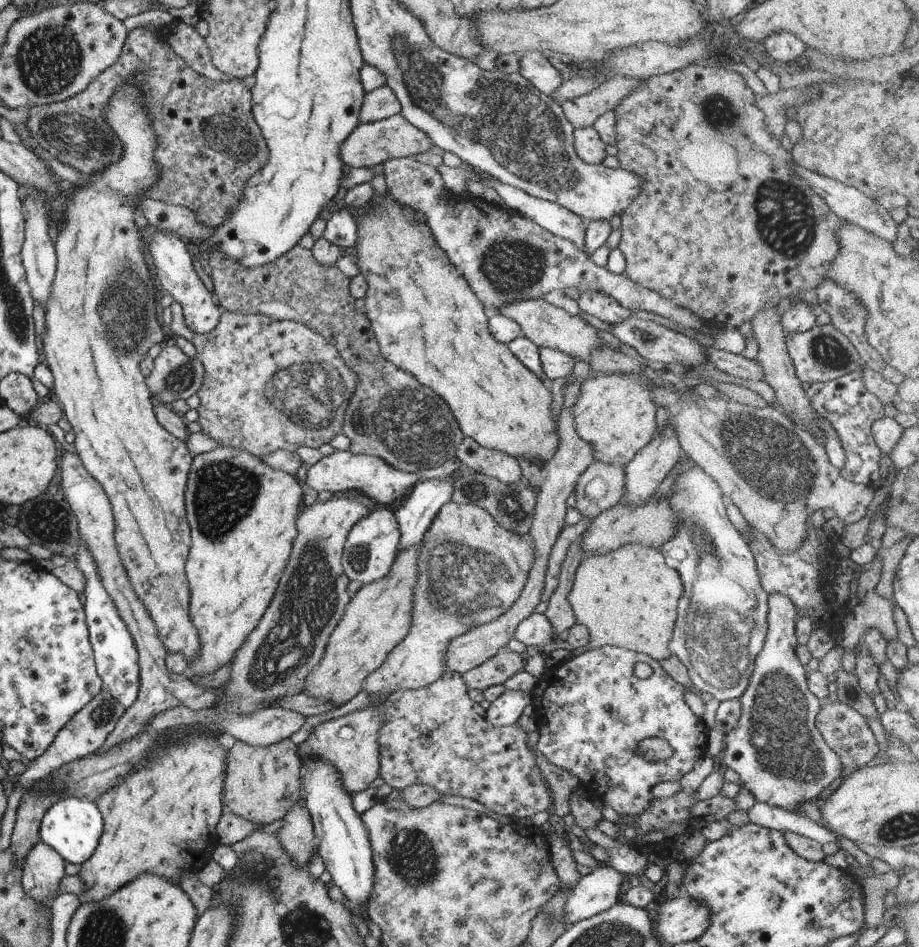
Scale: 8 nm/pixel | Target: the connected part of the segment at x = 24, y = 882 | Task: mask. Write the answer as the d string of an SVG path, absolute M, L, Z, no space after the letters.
M37 839L22 860L20 884L28 898L47 906L57 896L65 862L50 846Z

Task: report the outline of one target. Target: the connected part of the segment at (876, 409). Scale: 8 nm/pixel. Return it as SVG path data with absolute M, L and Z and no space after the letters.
M856 368L830 381L811 383L805 390L805 396L816 414L826 418L837 433L845 456L843 466L838 469L841 478L868 487L875 486L880 478L881 452L873 442L870 428L884 415L879 399L865 388L862 371Z

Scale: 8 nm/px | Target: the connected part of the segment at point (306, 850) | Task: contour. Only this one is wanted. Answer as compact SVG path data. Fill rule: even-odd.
M300 802L293 805L283 816L284 824L275 832L283 850L298 867L308 866L308 858L315 851L316 840L312 822L306 808Z

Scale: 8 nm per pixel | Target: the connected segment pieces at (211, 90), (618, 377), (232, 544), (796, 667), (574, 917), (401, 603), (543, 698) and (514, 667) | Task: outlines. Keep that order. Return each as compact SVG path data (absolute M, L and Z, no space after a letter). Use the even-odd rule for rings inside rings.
M139 27L129 30L119 58L109 68L98 74L83 89L83 92L71 98L58 103L28 108L25 126L38 146L46 150L53 158L64 165L77 168L86 176L91 176L94 172L115 162L122 151L120 140L103 122L107 99L125 81L133 81L136 87L139 87L139 78L141 80L140 101L153 122L153 130L155 130L155 138L158 142L154 150L158 176L156 183L144 193L145 197L165 204L184 206L195 214L201 225L217 227L228 217L233 207L239 204L242 198L241 186L268 159L266 142L251 114L250 90L243 86L243 81L237 77L215 82L197 74L171 50L166 42L161 41L157 35L153 37L150 30L143 30Z
M633 373L597 375L580 384L579 396L572 407L575 432L591 447L595 460L626 465L657 432L655 408L643 377Z
M216 447L193 455L184 490L184 508L191 528L191 548L185 562L189 582L188 615L200 642L198 656L189 661L187 674L202 676L229 664L243 639L255 628L273 598L279 577L297 536L295 519L309 494L299 480L272 469L247 451Z
M779 593L767 595L767 630L763 646L754 658L754 667L748 685L737 698L740 702L740 717L734 729L724 735L724 749L717 759L720 768L733 768L741 787L753 795L755 803L765 803L797 813L796 807L804 802L819 802L817 796L841 774L840 758L825 744L816 729L814 718L820 702L806 685L805 668L795 655L796 610L791 599Z
M599 864L588 874L580 876L570 890L564 906L564 917L569 926L574 922L599 914L615 904L622 877L623 875L609 864Z
M419 541L401 549L382 579L361 585L350 597L329 635L321 660L307 674L302 690L309 696L329 699L334 706L345 704L363 688L364 678L407 636L412 621L412 594L418 577L421 545Z
M602 646L599 648L585 648L584 650L577 651L573 654L569 660L564 663L545 669L539 676L538 682L529 693L531 696L531 705L535 709L535 718L537 724L537 731L539 738L536 742L535 748L537 752L541 752L547 761L559 768L571 772L573 776L579 779L578 788L582 788L585 793L590 797L597 798L605 804L608 804L618 815L625 815L628 818L633 818L635 815L642 813L648 802L652 799L651 788L659 782L675 782L688 773L692 769L694 762L705 753L706 748L706 734L707 727L703 724L703 721L699 717L695 717L691 710L687 707L687 704L683 701L683 694L685 692L684 686L681 686L678 682L675 682L660 666L656 660L649 658L646 654L636 653L635 651L629 651L621 647ZM637 662L645 662L647 666L651 667L651 675L645 679L639 679L633 674L633 666ZM657 737L667 741L667 744L671 747L672 755L665 761L649 762L641 758L636 754L637 742L644 738Z
M507 646L499 649L495 655L485 662L462 674L467 689L485 690L503 682L513 676L515 672L524 670L528 656L513 652Z

